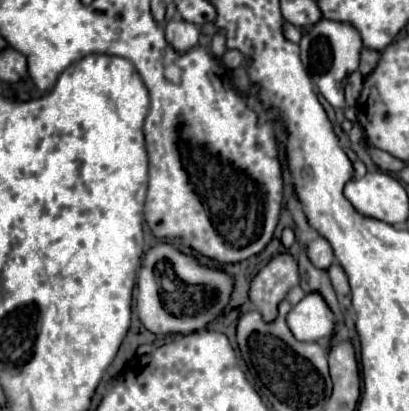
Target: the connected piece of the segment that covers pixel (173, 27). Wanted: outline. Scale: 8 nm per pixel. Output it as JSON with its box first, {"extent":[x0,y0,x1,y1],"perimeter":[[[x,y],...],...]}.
{"extent":[165,20,199,52],"perimeter":[[[169,20],[165,24],[165,36],[177,48],[179,52],[185,52],[187,48],[193,48],[199,38],[199,30],[195,24],[187,20]]]}

